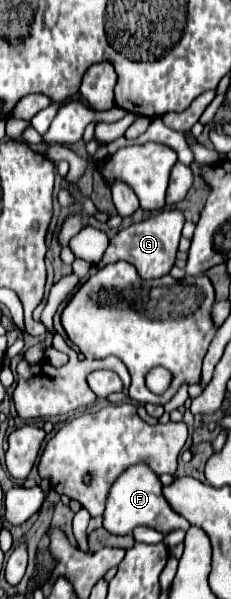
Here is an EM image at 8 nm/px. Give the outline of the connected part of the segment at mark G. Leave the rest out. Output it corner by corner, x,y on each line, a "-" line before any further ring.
164,210
158,216
152,216
148,220
132,224
132,226
120,230
110,240
110,246
104,252
104,258
98,262
96,268
102,268
106,262
126,260
126,262
136,266
138,276
142,276
142,280
166,276
172,270
174,260
176,260
176,250
178,250
178,240
180,240
182,226
184,226
184,214
180,210

